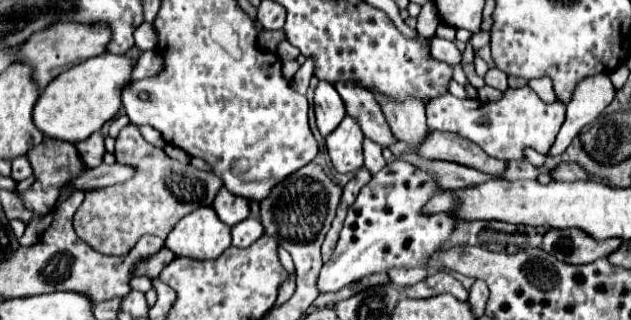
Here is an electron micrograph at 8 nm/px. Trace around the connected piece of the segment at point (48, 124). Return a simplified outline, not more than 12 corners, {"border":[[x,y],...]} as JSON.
{"border":[[103,53],[53,79],[35,127],[69,143],[121,109],[135,61]]}

